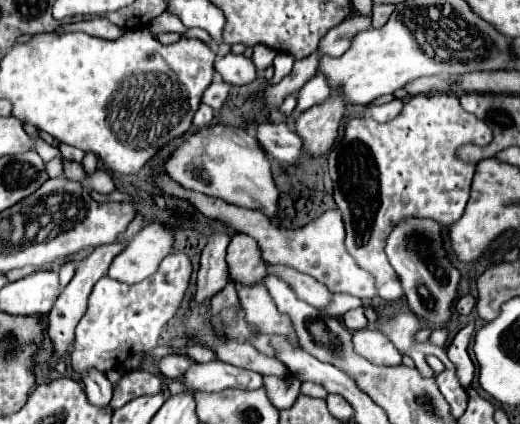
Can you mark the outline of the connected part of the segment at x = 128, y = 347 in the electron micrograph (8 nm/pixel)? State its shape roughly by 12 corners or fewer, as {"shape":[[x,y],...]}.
{"shape":[[169,254],[137,284],[103,276],[77,324],[79,374],[153,350],[193,266]]}

